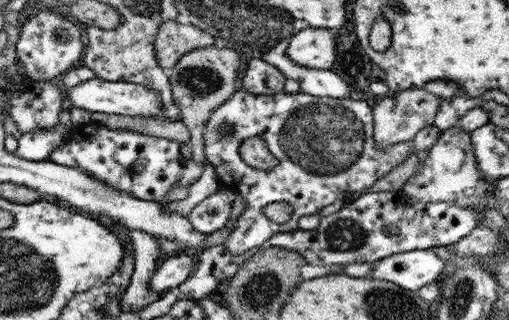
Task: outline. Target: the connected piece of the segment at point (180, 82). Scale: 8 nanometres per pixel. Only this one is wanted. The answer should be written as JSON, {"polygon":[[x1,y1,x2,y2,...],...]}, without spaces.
{"polygon":[[214,45,198,48,183,55,168,70,173,100,179,105,180,120,190,131,192,161,204,169,205,145,203,131,207,120,215,109,236,93,236,72,240,67,240,56,232,48,219,48]]}

